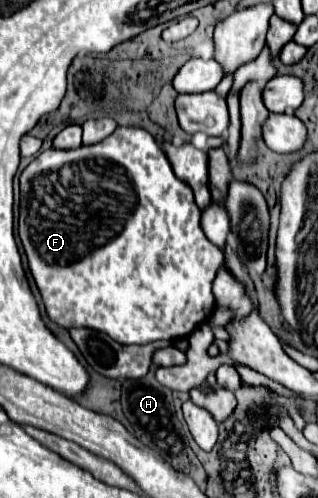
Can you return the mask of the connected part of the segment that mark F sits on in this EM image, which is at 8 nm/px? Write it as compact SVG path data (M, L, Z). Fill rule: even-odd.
M119 126L111 136L107 136L103 142L91 144L91 146L79 146L73 150L57 150L49 148L41 152L19 176L19 238L27 254L29 270L33 274L33 280L39 288L41 300L45 304L47 316L61 328L89 328L97 332L109 334L119 344L149 344L155 340L177 340L189 336L199 324L207 322L215 308L215 296L211 292L213 280L217 276L217 270L223 266L223 250L217 248L207 240L207 236L201 230L201 210L197 208L193 200L191 188L179 180L167 156L159 148L159 144L153 140L153 136L143 128L131 128L131 126Z

